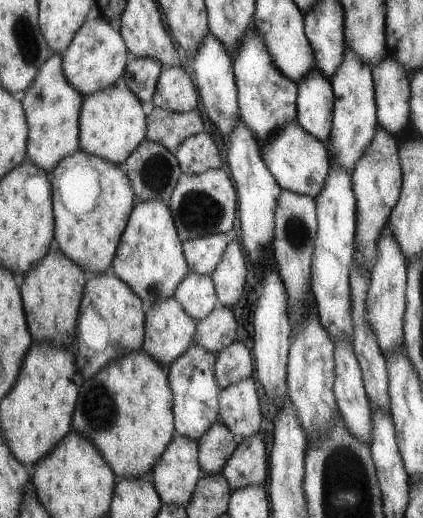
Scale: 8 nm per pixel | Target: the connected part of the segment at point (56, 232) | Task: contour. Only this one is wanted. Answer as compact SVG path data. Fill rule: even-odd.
M77 149L73 154L61 159L56 167L49 173L50 199L52 200L53 212L53 245L63 253L77 267L82 270L89 270L95 274L109 271L121 233L126 227L126 222L133 208L135 198L127 175L119 165L108 163L99 157L88 155L86 152ZM75 168L93 170L97 176L95 184L95 202L93 208L81 214L73 214L67 210L61 202L61 192L57 180L75 180Z

